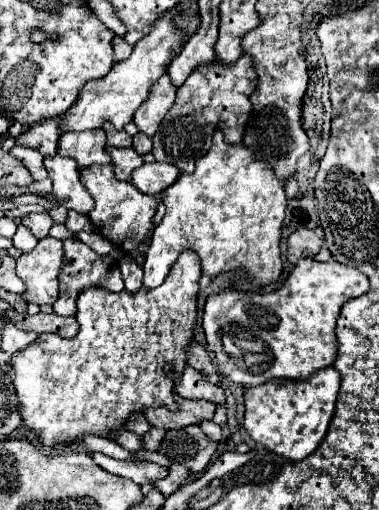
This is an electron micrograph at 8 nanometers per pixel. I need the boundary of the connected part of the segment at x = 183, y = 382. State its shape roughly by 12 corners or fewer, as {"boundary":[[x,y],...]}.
{"boundary":[[191,366],[177,378],[187,400],[225,404],[223,388],[203,380]]}

